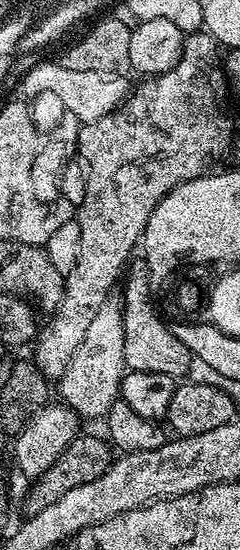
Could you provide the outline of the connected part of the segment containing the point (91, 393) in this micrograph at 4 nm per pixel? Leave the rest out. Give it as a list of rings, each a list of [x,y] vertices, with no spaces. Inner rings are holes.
[[[109,299],[101,311],[93,315],[93,323],[89,323],[89,331],[85,331],[85,339],[81,339],[81,347],[73,351],[73,359],[69,359],[65,371],[57,379],[62,404],[83,419],[106,418],[111,404],[119,397],[119,384],[126,369],[123,311],[118,300]]]

